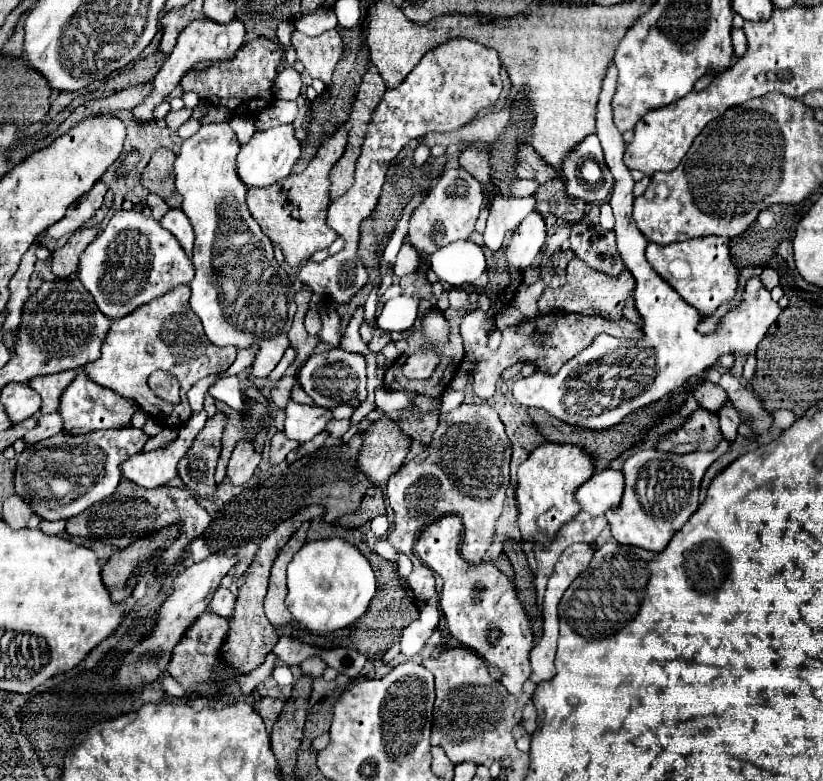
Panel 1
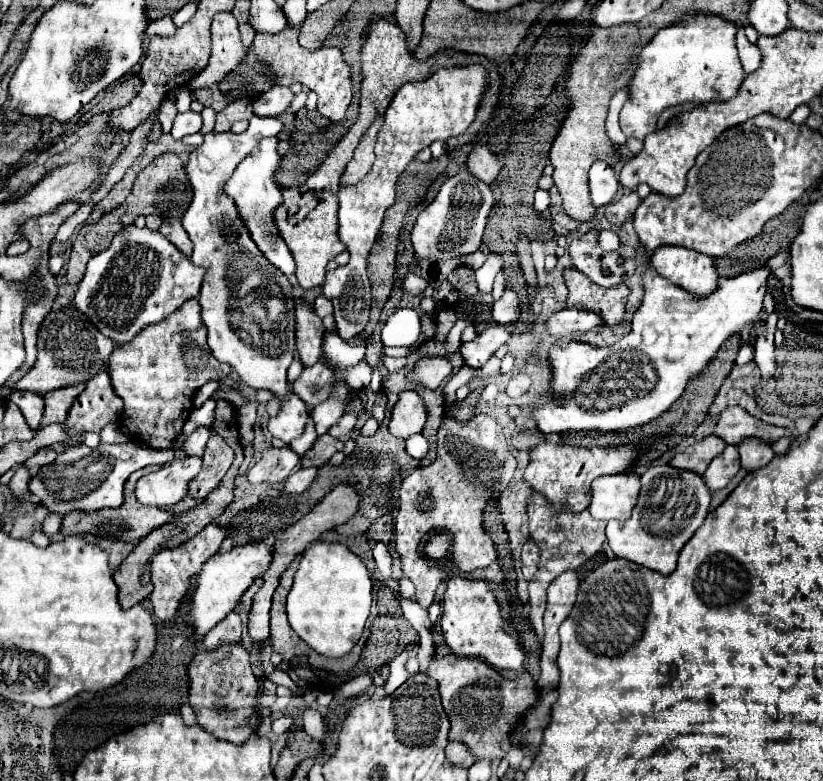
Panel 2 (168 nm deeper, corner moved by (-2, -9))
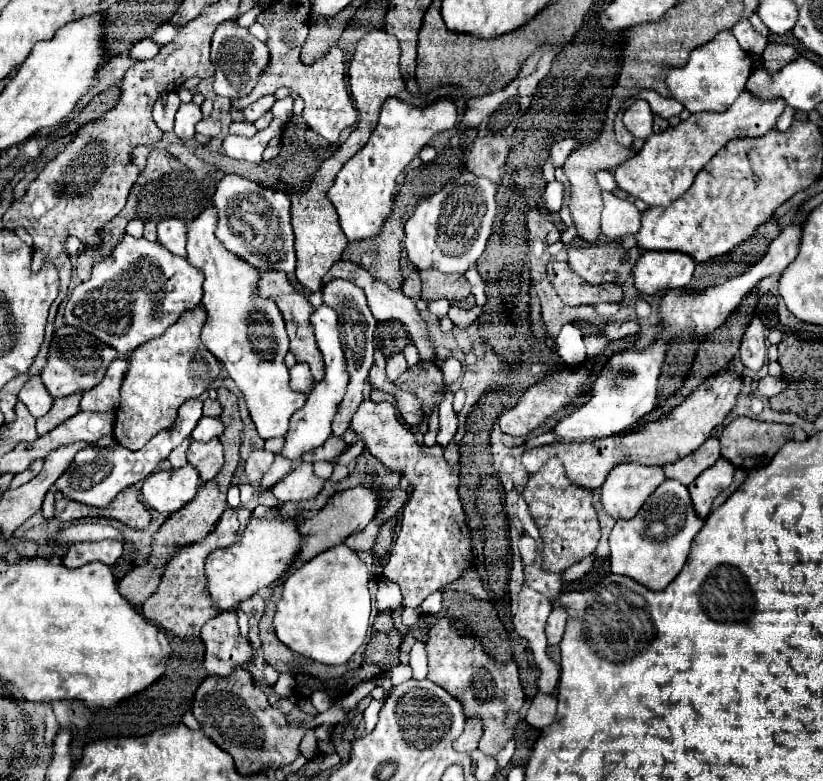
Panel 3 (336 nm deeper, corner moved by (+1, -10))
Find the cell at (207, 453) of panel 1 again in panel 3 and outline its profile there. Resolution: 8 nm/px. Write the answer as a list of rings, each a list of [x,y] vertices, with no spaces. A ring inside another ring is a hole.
[[[210,439],[208,443],[192,441],[188,449],[188,463],[198,469],[202,483],[214,479],[224,465],[222,443],[218,439]]]

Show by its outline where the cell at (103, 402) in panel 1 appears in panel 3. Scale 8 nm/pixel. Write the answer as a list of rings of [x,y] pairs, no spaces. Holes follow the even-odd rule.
[[[116,357],[110,363],[102,383],[98,383],[96,387],[84,391],[80,409],[82,411],[114,411],[120,403],[120,385],[122,385],[126,367],[128,367],[126,359]]]

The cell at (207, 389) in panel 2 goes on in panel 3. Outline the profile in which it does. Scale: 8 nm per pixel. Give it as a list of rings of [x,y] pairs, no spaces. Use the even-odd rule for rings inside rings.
[[[200,397],[188,399],[188,403],[184,403],[180,407],[176,423],[168,431],[162,431],[160,435],[156,435],[156,439],[150,439],[150,443],[146,447],[142,447],[140,451],[128,451],[126,447],[120,447],[118,443],[114,443],[110,447],[92,445],[92,447],[82,449],[76,455],[76,459],[70,463],[70,467],[56,479],[54,489],[60,491],[68,499],[76,499],[78,503],[84,503],[90,507],[108,507],[108,503],[112,503],[112,499],[122,489],[136,485],[138,481],[152,475],[156,471],[156,467],[168,459],[170,451],[174,447],[178,447],[186,437],[190,437],[190,431],[202,417],[202,405],[204,403]]]

